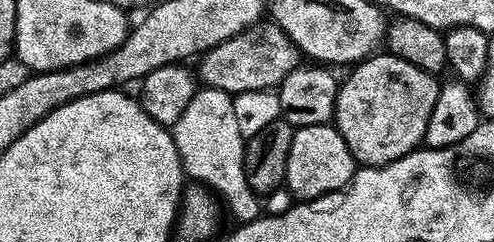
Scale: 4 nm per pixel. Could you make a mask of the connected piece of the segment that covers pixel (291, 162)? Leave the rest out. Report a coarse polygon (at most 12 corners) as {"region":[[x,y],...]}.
{"region":[[336,125],[298,126],[284,185],[297,200],[359,169]]}

